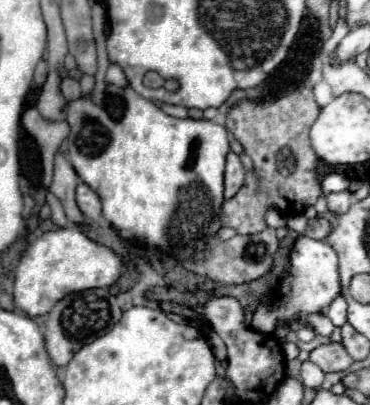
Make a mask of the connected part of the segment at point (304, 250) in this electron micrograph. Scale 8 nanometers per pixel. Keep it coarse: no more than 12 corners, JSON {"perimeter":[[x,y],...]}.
{"perimeter":[[301,235],[281,279],[281,301],[263,301],[251,327],[269,335],[341,295],[339,257]]}

